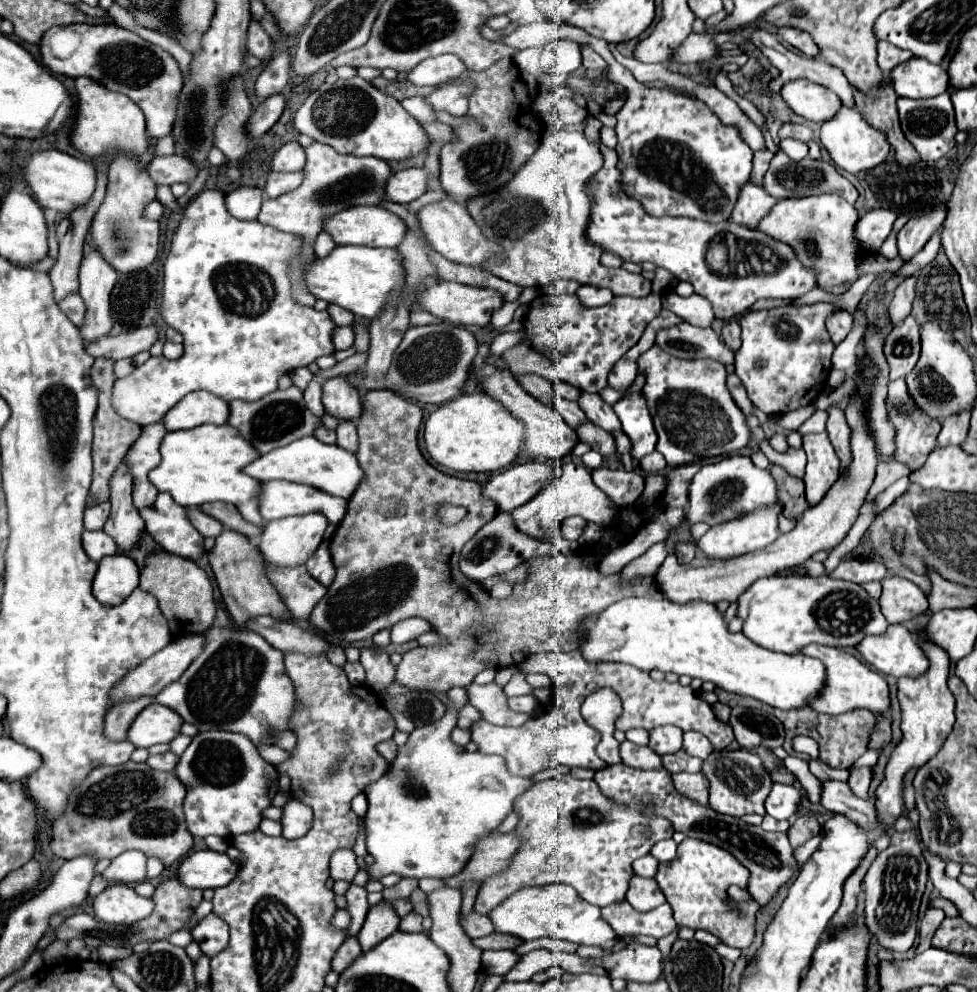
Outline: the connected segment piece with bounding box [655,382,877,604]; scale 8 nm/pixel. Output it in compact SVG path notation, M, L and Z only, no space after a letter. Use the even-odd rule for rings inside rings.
M863 382L861 386L857 386L855 394L851 394L851 398L847 400L845 416L851 428L851 464L845 468L843 476L835 482L835 486L831 486L825 498L817 506L803 512L803 516L797 520L797 526L791 532L781 534L775 542L771 542L769 546L761 550L755 550L755 552L749 552L749 554L743 554L731 560L711 560L699 554L693 558L693 562L679 564L675 554L669 554L655 572L655 586L659 586L659 592L663 594L663 598L669 602L679 602L679 604L695 602L695 600L735 602L735 598L739 598L739 594L743 594L743 590L747 590L751 582L765 578L765 576L773 576L777 570L801 564L819 550L835 548L851 530L855 518L859 516L859 508L863 506L867 492L875 480L877 448L875 448L875 440L867 424L869 422L867 418L869 394L871 394L871 386Z

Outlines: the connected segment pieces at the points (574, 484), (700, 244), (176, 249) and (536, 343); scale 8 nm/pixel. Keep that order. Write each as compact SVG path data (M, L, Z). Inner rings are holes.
M567 462L559 468L555 468L555 474L557 474L557 478L551 484L547 484L533 500L529 500L527 504L523 504L521 508L515 508L511 512L513 524L517 530L521 530L523 534L527 534L531 538L543 540L547 536L559 534L557 524L561 526L561 522L569 516L581 516L581 518L601 524L601 526L607 526L615 520L615 516L619 514L619 506L613 500L609 500L609 496L593 484L591 470L587 470L579 462Z
M587 118L585 132L589 140L593 140L599 152L605 158L605 166L591 180L591 194L595 194L595 206L589 224L589 240L601 246L607 252L619 254L625 262L653 262L669 270L677 280L691 282L695 286L695 294L707 298L713 306L713 312L721 320L731 320L747 312L759 298L783 298L793 300L809 290L817 288L815 272L807 270L797 258L791 246L763 234L761 230L751 230L747 226L735 226L735 222L719 222L709 224L703 220L691 218L671 218L671 216L651 216L643 210L643 206L627 196L621 188L621 170L617 168L617 152L607 148L599 138L601 122L597 118ZM717 236L717 242L725 246L733 246L733 264L725 274L715 274L707 264L707 250L711 240Z
M203 190L197 194L183 212L183 220L173 236L169 256L165 260L165 288L161 316L163 320L185 336L185 352L177 360L165 356L149 358L131 376L115 382L113 392L119 390L119 404L111 404L121 418L139 426L159 422L185 394L207 390L223 400L259 400L277 390L277 380L285 372L309 366L319 356L333 354L331 332L335 322L327 312L301 306L291 296L291 280L287 274L287 260L301 254L303 240L295 234L263 226L261 222L235 220L225 208L225 196L219 190Z
M541 294L531 302L531 310L525 318L525 338L521 344L517 344L513 350L503 354L503 358L509 364L509 370L513 374L537 374L547 380L563 380L575 388L581 388L585 392L597 394L607 386L607 376L613 368L613 364L641 338L645 326L661 312L661 298L657 294L649 294L645 298L633 298L633 296L615 296L609 304L599 308L585 308L577 296L573 294L561 294L561 296L549 296Z

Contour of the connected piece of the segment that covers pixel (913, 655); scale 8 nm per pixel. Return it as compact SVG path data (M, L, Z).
M889 626L881 636L863 638L857 650L879 672L895 678L915 678L929 666L927 656L919 648L917 640L903 626Z

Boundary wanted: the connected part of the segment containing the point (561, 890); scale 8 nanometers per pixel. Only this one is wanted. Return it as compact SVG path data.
M543 884L543 886L527 886L523 890L517 890L515 894L511 894L511 898L495 906L489 918L495 926L495 932L511 934L521 940L553 936L585 946L595 944L605 950L611 950L611 946L617 942L611 926L601 918L599 908L579 898L579 894L567 884Z

